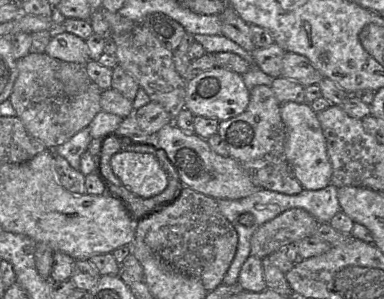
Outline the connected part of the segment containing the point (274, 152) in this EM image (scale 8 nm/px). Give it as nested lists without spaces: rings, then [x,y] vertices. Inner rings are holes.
[[[258,85],[250,90],[246,110],[229,120],[220,121],[218,135],[226,143],[229,156],[237,160],[258,188],[287,195],[302,192],[285,155],[286,128],[281,118],[280,103],[271,86]]]

